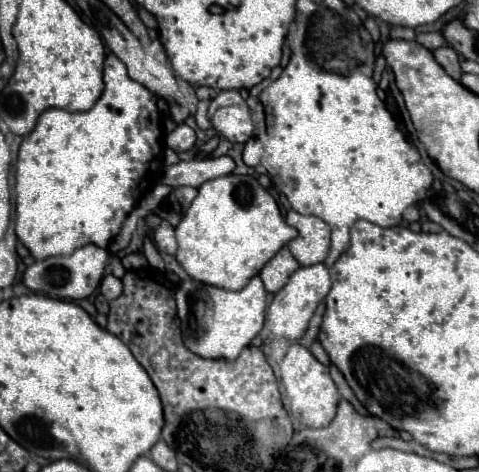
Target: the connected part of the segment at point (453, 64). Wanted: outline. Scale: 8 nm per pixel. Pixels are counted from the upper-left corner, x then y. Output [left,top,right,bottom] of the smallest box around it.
[434,47,462,79]

